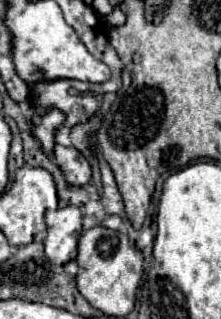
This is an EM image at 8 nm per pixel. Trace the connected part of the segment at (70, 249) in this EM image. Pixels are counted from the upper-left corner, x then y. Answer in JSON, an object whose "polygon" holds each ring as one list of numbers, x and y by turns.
{"polygon":[[76,206,46,212,48,234,44,240,46,258,54,264,66,264,76,258,78,236,82,234,82,212]]}

